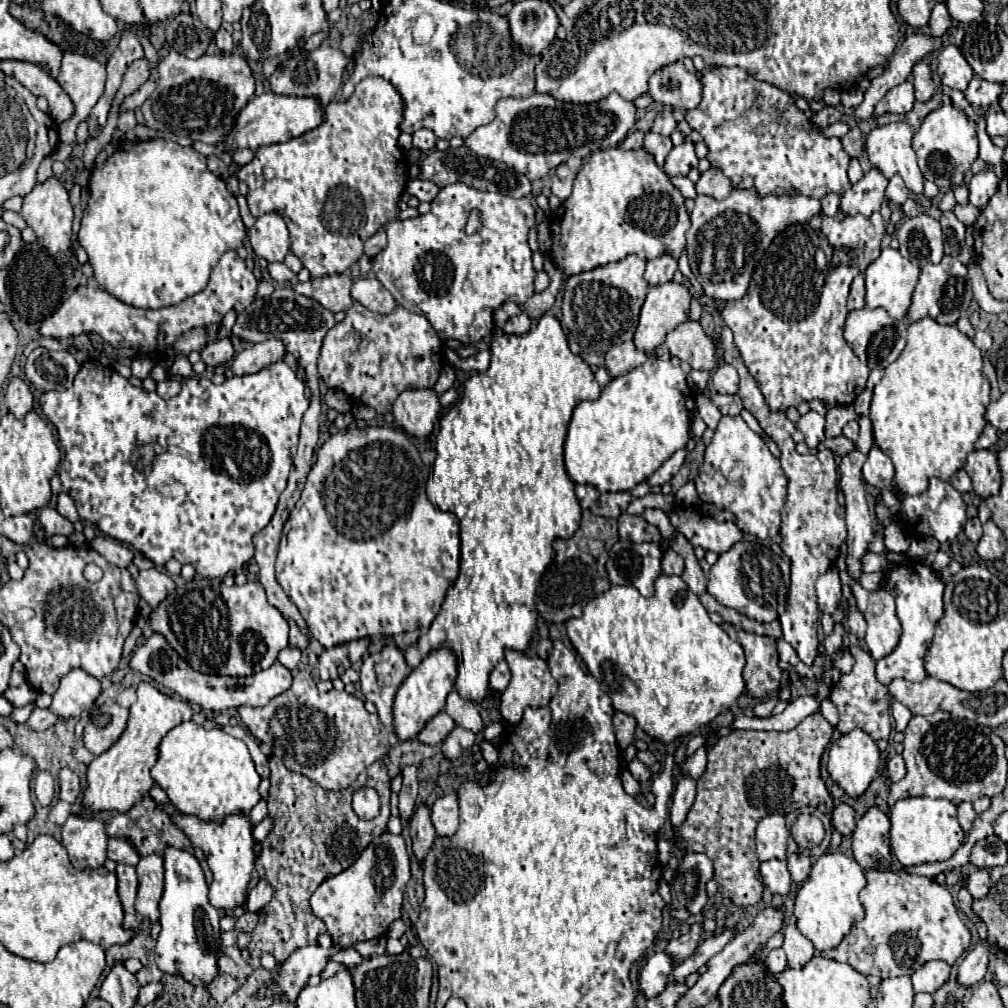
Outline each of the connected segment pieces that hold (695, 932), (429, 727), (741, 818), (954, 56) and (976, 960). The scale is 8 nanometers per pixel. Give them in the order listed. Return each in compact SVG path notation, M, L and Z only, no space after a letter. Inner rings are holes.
M699 917L699 919L691 925L691 929L689 929L685 935L681 935L679 939L669 941L669 945L667 945L665 951L667 951L671 957L677 959L675 963L681 963L683 959L691 957L691 953L697 949L699 941L701 941L701 933L703 933L701 923L703 923L703 917Z
M441 711L431 721L427 721L427 725L417 733L415 739L421 743L427 743L427 745L437 745L447 737L447 733L453 727L455 727L455 721L445 711Z
M817 711L805 717L793 731L731 731L717 739L709 751L705 773L697 779L697 797L687 813L687 819L679 827L677 847L683 853L703 853L715 865L715 881L721 895L729 897L735 905L755 905L763 895L763 881L759 873L759 859L755 853L755 829L761 817L771 813L793 813L805 805L821 805L831 795L821 781L819 761L831 741L833 727Z
M947 45L945 49L941 49L941 53L937 57L937 73L945 87L957 89L961 93L965 93L965 89L973 77L971 65L965 61L965 57L959 53L959 49L955 45Z
M987 939L987 941L979 941L971 951L967 951L965 959L959 965L959 973L957 973L957 981L961 985L971 987L985 977L989 959L993 955L991 947L997 947L997 945L995 945L995 941Z

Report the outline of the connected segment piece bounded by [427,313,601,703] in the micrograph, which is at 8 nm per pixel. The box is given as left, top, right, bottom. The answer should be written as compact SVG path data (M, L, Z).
M543 313L537 319L537 325L527 335L509 335L501 329L495 331L493 341L491 341L491 365L489 365L489 369L483 371L483 373L471 375L465 381L463 395L439 421L439 431L435 435L437 457L435 457L435 465L433 465L433 477L427 483L427 497L439 509L451 511L459 517L459 525L461 525L461 571L459 571L459 577L453 583L453 587L447 591L447 597L441 605L439 615L431 623L431 629L427 633L427 641L429 641L431 649L445 645L445 647L451 647L455 651L455 655L459 657L459 675L457 675L455 687L457 687L459 695L465 697L465 699L471 699L471 701L477 701L477 703L485 699L485 695L489 691L489 673L503 659L505 649L525 651L529 647L531 633L535 629L535 619L537 619L537 609L535 609L537 583L539 583L539 577L543 575L543 571L547 569L547 565L551 563L551 559L553 559L551 543L559 537L561 539L571 537L579 529L579 521L581 521L581 507L579 507L579 501L575 497L575 483L569 479L565 465L563 465L563 443L565 443L565 435L567 435L567 425L569 425L569 419L571 419L571 413L573 413L573 407L577 405L577 401L597 399L599 393L601 393L601 387L595 379L595 373L591 371L591 367L579 355L571 353L559 319L555 319L549 313Z

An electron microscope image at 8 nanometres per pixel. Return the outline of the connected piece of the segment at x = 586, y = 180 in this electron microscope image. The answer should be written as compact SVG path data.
M599 149L585 159L573 181L573 193L559 207L563 211L561 253L551 253L551 259L565 281L571 275L617 263L629 253L643 259L671 253L677 259L691 225L683 201L663 167L645 149Z

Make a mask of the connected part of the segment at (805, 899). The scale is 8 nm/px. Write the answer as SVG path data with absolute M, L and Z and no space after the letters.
M829 851L817 857L817 861L811 865L809 879L803 883L795 899L797 927L815 945L815 949L825 951L837 947L849 933L853 923L863 919L865 913L859 901L859 893L863 887L865 871L853 857L847 857L839 851Z

